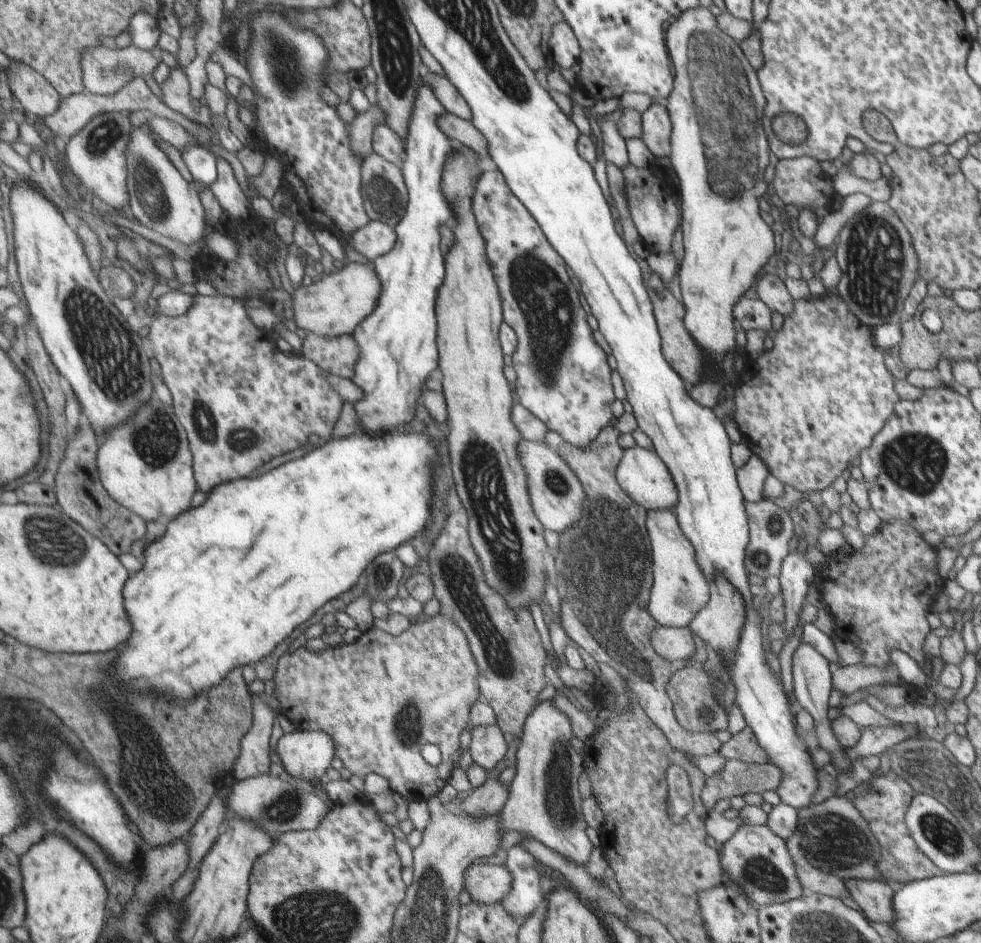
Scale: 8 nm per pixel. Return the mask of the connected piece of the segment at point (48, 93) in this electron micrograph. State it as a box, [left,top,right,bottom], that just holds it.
[4,60,62,118]

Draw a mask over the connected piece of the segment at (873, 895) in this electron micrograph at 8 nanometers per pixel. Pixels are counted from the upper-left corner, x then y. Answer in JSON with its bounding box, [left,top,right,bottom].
[844,879,894,924]

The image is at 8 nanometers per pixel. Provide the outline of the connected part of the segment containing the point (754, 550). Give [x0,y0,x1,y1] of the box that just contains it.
[745,498,793,580]

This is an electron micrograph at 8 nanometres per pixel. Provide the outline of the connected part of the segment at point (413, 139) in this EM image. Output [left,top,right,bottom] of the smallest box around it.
[348,84,457,435]

